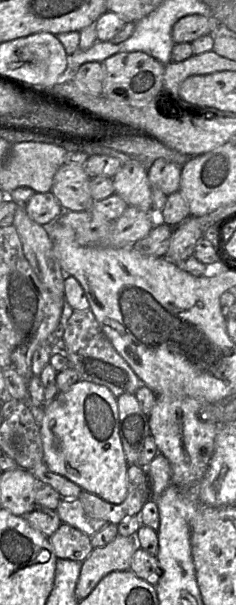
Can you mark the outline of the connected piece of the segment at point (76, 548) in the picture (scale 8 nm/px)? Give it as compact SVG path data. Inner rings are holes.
M66 523L61 524L49 541L57 559L83 562L93 550L91 537Z

